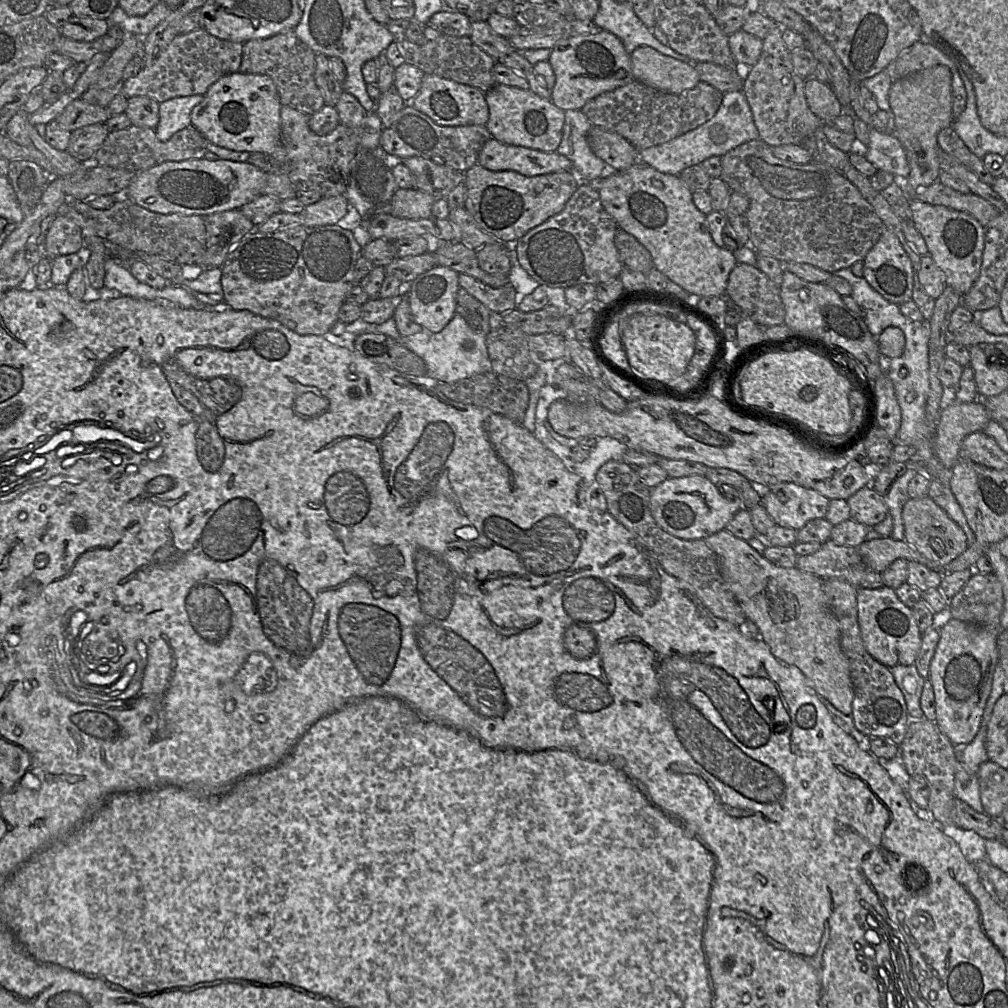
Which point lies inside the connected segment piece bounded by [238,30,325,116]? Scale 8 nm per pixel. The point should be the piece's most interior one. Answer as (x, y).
(289, 62)

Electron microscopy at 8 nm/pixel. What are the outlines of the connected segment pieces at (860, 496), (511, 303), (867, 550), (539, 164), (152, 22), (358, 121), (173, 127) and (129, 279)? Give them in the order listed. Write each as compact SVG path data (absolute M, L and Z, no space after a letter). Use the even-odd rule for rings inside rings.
M871 486L861 488L847 502L850 507L850 519L867 527L874 527L889 513L885 497Z
M459 274L459 287L485 305L494 315L503 315L516 309L520 297L510 284L493 288L466 274Z
M883 537L864 541L857 548L868 569L878 573L883 573L897 559L918 562L927 568L938 569L904 540L898 541L892 537Z
M490 138L478 155L478 164L490 171L515 171L534 177L560 171L573 171L571 161L555 152L504 144Z
M164 1L157 3L143 16L128 15L119 5L107 19L110 25L121 28L126 34L147 36L159 23L172 12Z
M347 92L341 95L335 108L340 124L351 128L358 135L359 148L375 149L380 146L384 127L375 112L366 111L358 99Z
M191 95L159 103L159 122L154 129L157 138L168 141L176 132L192 125L191 112L203 98L204 95Z
M107 257L105 260L104 286L116 289L123 296L147 300L157 299L157 292L151 286L135 279L129 271L128 265L120 263L113 257Z

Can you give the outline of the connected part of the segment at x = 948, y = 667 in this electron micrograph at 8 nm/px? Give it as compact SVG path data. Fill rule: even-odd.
M953 618L939 633L940 639L930 663L928 680L935 695L935 722L958 749L970 744L980 729L998 663L999 634Z

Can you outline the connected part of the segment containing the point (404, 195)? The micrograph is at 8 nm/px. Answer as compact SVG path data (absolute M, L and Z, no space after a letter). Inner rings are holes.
M399 188L392 197L390 214L405 219L427 219L432 217L432 207L437 199L419 189Z

